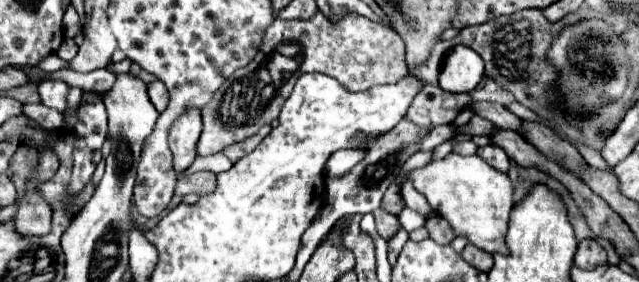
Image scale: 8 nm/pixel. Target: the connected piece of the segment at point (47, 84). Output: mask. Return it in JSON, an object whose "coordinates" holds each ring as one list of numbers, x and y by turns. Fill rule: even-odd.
{"coordinates":[[47,79,47,81,41,81,41,83,37,85,37,91,39,91,39,97,41,97,41,103,43,103,43,105,53,107,53,109,57,109,59,113,65,111,67,95,69,95,69,85,67,85,67,83]]}

